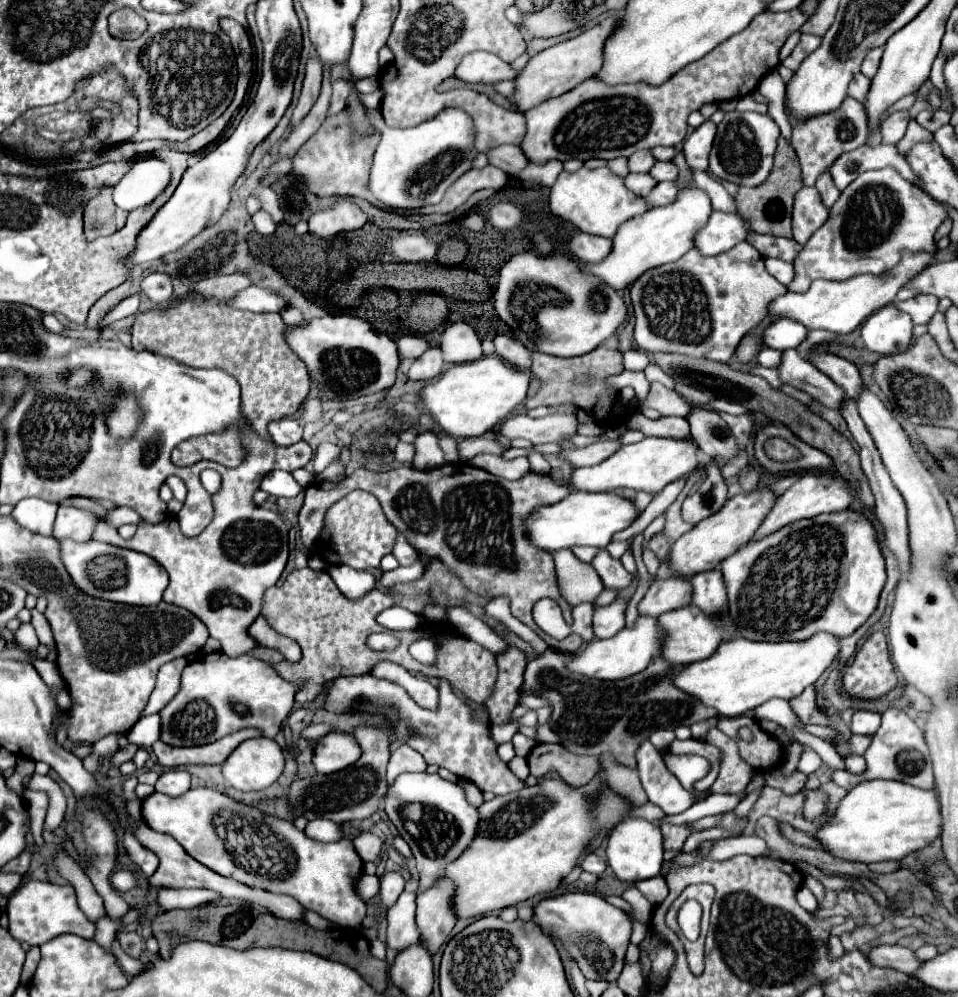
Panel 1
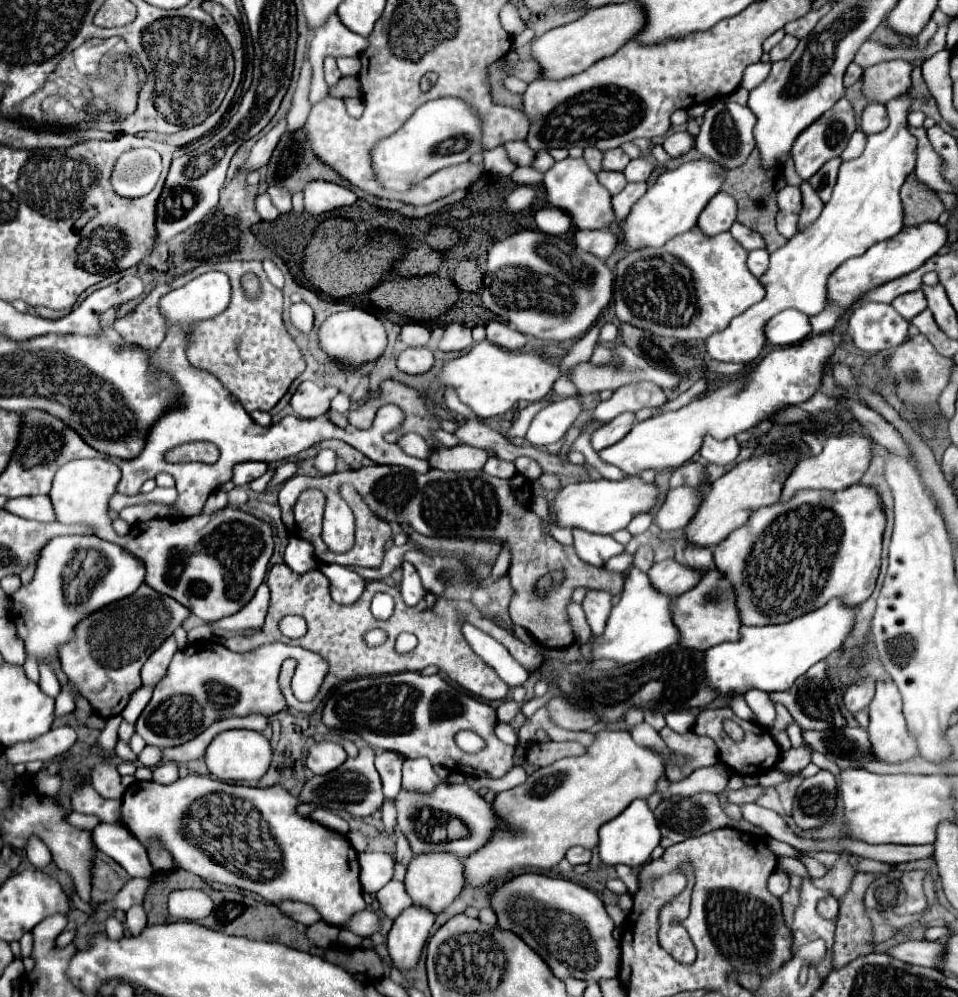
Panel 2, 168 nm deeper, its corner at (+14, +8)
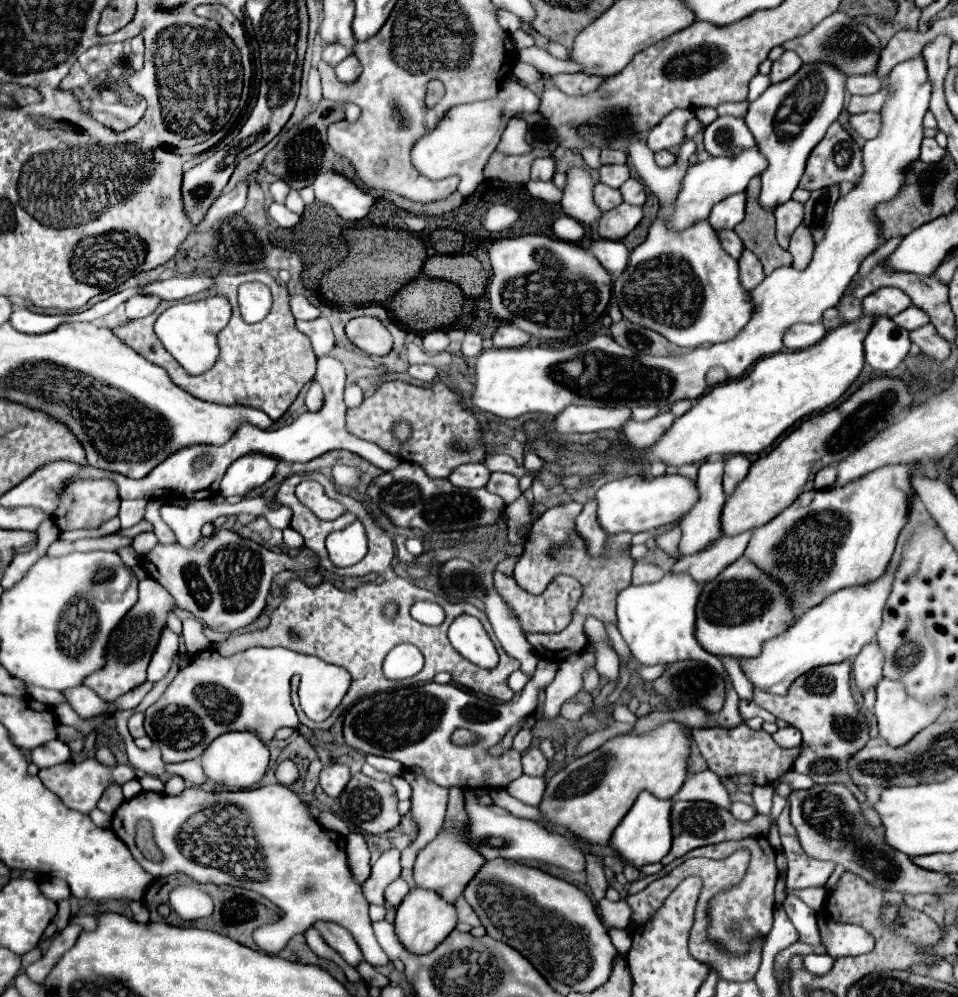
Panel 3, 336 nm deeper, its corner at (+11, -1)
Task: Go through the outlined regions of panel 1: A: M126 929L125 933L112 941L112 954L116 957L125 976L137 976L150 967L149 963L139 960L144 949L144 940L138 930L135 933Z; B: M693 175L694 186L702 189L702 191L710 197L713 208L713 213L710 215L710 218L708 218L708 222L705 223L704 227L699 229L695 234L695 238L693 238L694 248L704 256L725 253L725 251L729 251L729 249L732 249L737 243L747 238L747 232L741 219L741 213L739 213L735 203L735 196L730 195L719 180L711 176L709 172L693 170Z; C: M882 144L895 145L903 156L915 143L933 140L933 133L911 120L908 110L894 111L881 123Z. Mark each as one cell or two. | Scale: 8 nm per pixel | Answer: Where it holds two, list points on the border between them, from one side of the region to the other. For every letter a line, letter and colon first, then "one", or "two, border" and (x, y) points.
A: two, border (118, 937), (121, 948), (131, 957), (133, 956), (138, 959)
B: two, border (713, 210), (732, 211), (740, 216)
C: two, border (911, 120), (906, 125), (905, 133), (895, 144)

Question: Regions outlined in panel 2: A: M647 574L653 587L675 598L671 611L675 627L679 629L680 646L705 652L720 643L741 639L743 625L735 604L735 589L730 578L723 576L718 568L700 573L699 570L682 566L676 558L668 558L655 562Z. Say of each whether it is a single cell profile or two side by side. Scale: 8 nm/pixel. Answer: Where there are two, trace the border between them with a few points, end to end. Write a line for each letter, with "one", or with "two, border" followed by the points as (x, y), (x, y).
A: two, border (703, 573), (694, 586), (674, 597)

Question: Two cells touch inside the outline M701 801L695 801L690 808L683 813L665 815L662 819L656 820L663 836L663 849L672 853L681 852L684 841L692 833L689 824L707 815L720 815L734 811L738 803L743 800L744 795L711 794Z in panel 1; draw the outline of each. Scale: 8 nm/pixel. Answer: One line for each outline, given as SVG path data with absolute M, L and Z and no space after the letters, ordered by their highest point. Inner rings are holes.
M706 793L707 797L701 801L695 801L690 808L683 813L675 815L665 815L662 819L656 820L656 825L663 825L664 823L674 825L692 824L707 815L720 815L734 811L738 803L743 800L744 795L731 794L711 794Z
M664 823L659 825L660 832L663 836L663 849L666 851L672 851L672 853L681 852L684 841L692 833L689 824L685 825L674 825Z

